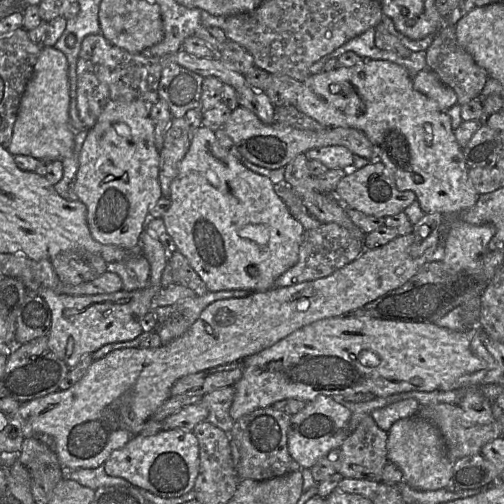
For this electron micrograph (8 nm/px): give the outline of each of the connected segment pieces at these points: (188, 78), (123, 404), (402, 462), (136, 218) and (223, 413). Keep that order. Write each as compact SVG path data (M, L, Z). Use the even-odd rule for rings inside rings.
M176 63L162 69L158 95L167 103L172 117L182 118L188 110L200 109L203 79Z
M410 233L402 236L397 236L396 238L394 238L383 246L379 246L373 249L364 249L363 252L356 259L326 277L304 281L298 284L294 284L292 286L274 287L267 291L251 292L250 294L242 298L228 298L216 300L215 302L210 303L200 313L199 317L187 329L187 331L178 338L170 341L167 344L162 344L159 335L153 331L149 333L149 335L139 344L137 348L124 348L114 350L106 354L103 358L99 360L94 360L89 366L84 376L73 386L69 387L67 390L57 390L54 393L48 394L40 398L36 398L30 402L22 403L21 406L10 415L21 424L23 430L23 440L26 438L35 437L35 435L38 434L47 434L54 438L56 443L55 453L63 470L71 471L77 469L97 468L99 466L103 466L104 462L108 459L111 452L123 447L134 436L139 434L139 431L141 430L145 422L148 421L150 417L159 409L159 407L171 397L171 388L173 384L181 377L190 374L195 374L197 372L201 372L219 365L242 361L244 358L256 354L263 349L272 346L273 344L288 336L292 332L315 321L329 317L339 317L352 313L359 313L366 304L374 301L378 297L392 290L401 287L411 277L413 277L418 272L418 270L425 264L422 260L415 260L415 258L410 256L409 247L412 245L413 241L414 235L413 233Z
M418 414L397 420L391 426L387 437L387 458L401 470L403 481L412 488L431 491L447 489L450 485L455 460L450 457L438 427Z
M115 100L109 102L101 114L99 115L95 125L89 129L87 137L83 143L79 154L79 167L75 176L75 193L78 200L86 206L86 218L90 233L94 240L101 244L113 245L126 250L138 250L140 234L145 228L146 222L149 218L149 211L156 204L158 199L162 196L161 187L159 183L159 151L155 146L154 138L154 124L149 116L150 110L142 101L138 100ZM116 124L126 124L130 128L130 138L124 138L118 135L115 129Z
M227 386L213 390L198 399L208 410L208 422L229 433L234 420L230 416L230 407L234 398L234 387Z

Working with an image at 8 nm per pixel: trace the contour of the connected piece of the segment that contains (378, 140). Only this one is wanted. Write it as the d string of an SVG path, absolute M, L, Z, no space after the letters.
M363 59L353 66L338 67L331 71L320 71L316 74L310 74L302 82L302 89L297 97L295 106L300 112L313 118L326 128L343 127L362 131L372 144L375 160L383 163L391 171L399 191L413 191L416 194L416 200L424 213L439 212L444 217L456 217L461 211L472 208L478 200L480 195L476 192L468 176L469 168L464 159L463 148L459 146L455 138L455 131L452 129L450 117L447 112L440 110L431 99L414 89L413 79L403 66L385 60Z

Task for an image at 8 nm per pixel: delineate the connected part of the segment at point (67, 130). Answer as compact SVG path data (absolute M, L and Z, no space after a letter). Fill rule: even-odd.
M42 47L33 74L22 95L8 151L39 160L62 161L73 154L75 134L70 124L70 83L66 56L52 47Z

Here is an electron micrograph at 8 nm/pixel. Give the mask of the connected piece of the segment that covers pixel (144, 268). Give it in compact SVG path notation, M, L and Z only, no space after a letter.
M141 253L132 254L120 262L110 263L107 270L116 273L121 278L122 290L139 290L149 284L150 265Z

